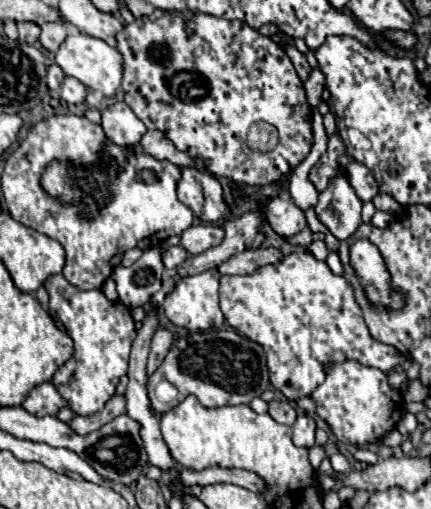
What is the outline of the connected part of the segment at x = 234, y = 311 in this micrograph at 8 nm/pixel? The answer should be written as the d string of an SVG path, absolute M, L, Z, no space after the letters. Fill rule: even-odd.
M310 252L286 254L278 264L266 264L246 276L222 276L220 308L236 332L264 348L270 382L288 400L310 396L326 378L330 364L356 360L394 378L394 368L406 360L394 346L370 336L352 286Z

